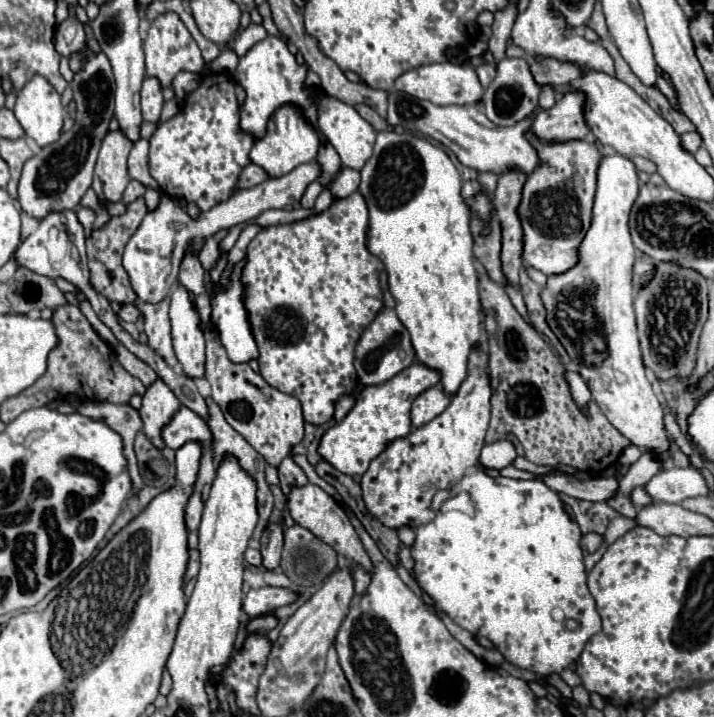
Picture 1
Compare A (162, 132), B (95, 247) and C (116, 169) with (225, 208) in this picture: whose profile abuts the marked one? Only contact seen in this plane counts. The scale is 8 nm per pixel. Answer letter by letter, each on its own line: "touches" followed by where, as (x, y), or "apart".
A: touches (219, 202)
B: touches (122, 258)
C: apart

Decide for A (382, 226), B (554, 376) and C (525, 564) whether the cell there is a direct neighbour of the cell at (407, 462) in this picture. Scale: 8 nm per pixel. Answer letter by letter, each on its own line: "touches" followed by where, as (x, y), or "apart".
A: touches (467, 370)
B: touches (491, 395)
C: touches (427, 521)

